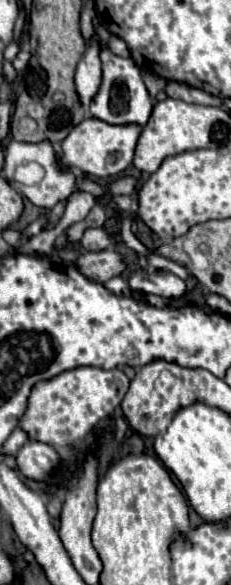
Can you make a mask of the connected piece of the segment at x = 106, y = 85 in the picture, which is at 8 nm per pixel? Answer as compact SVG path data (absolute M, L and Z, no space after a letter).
M98 28L98 36L102 38L102 54L100 54L100 58L102 58L102 84L100 84L98 94L90 102L90 114L92 114L92 118L108 122L108 124L116 124L116 126L138 124L144 128L148 124L150 114L152 114L154 102L144 86L140 70L132 58L120 58L116 54L108 52L104 38L110 38L110 32L106 28Z

